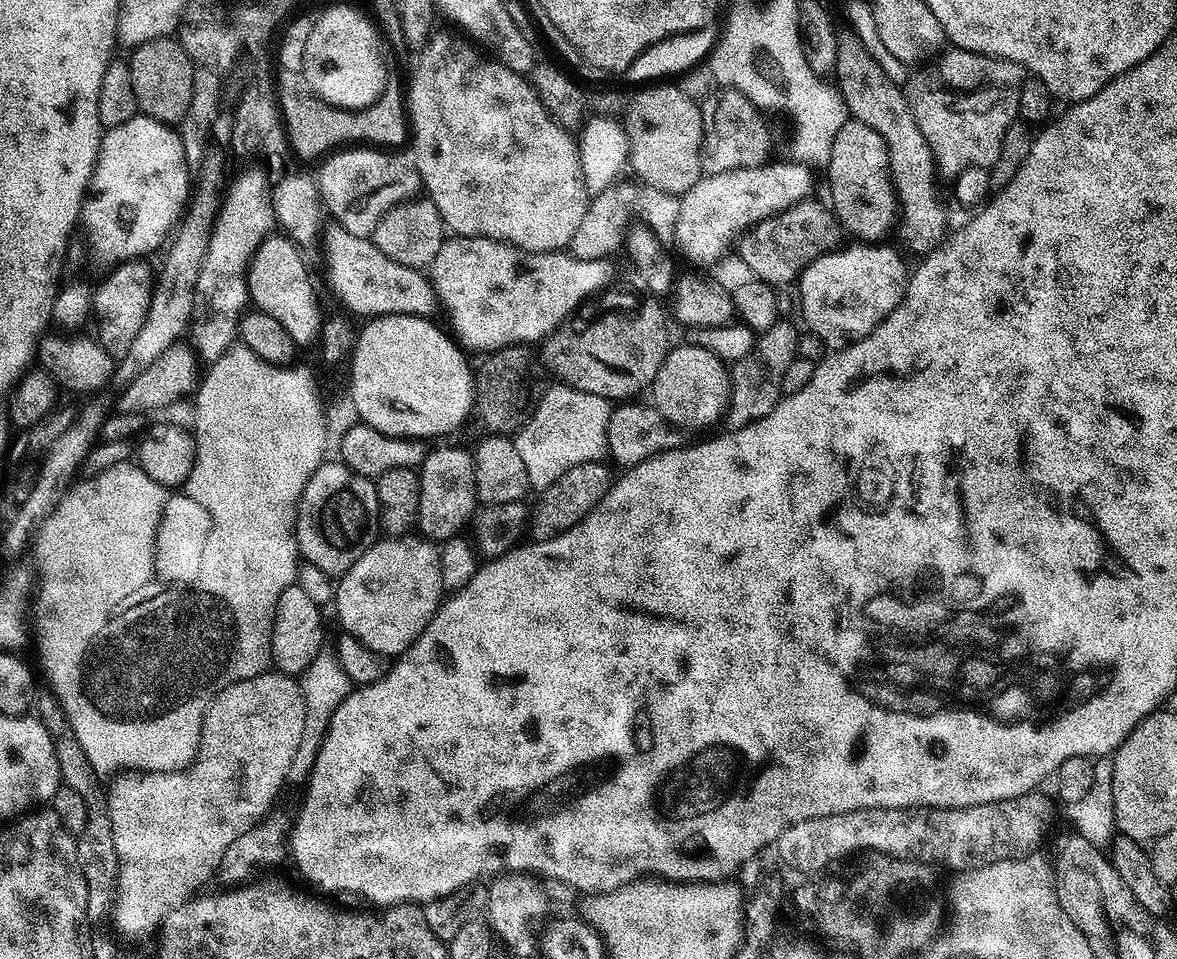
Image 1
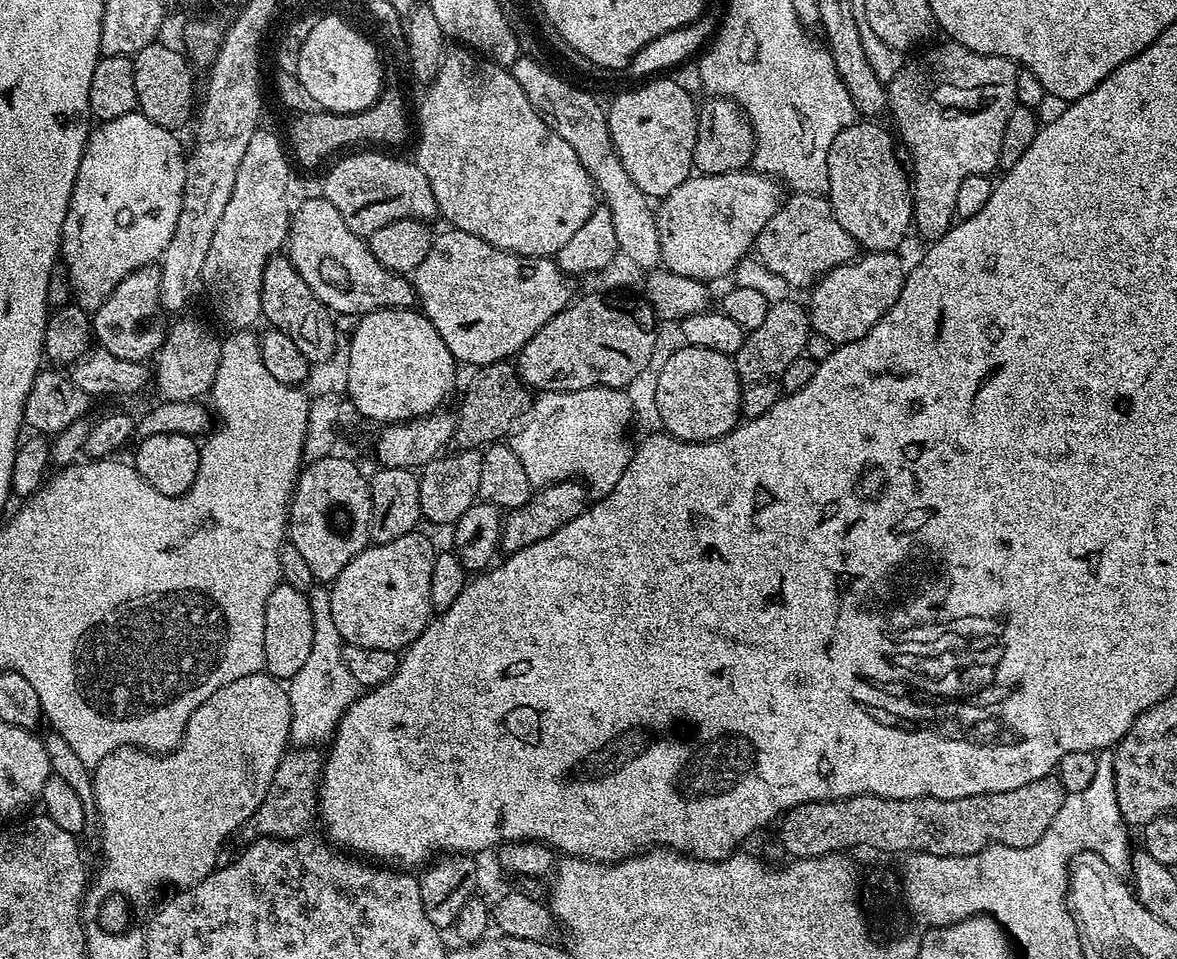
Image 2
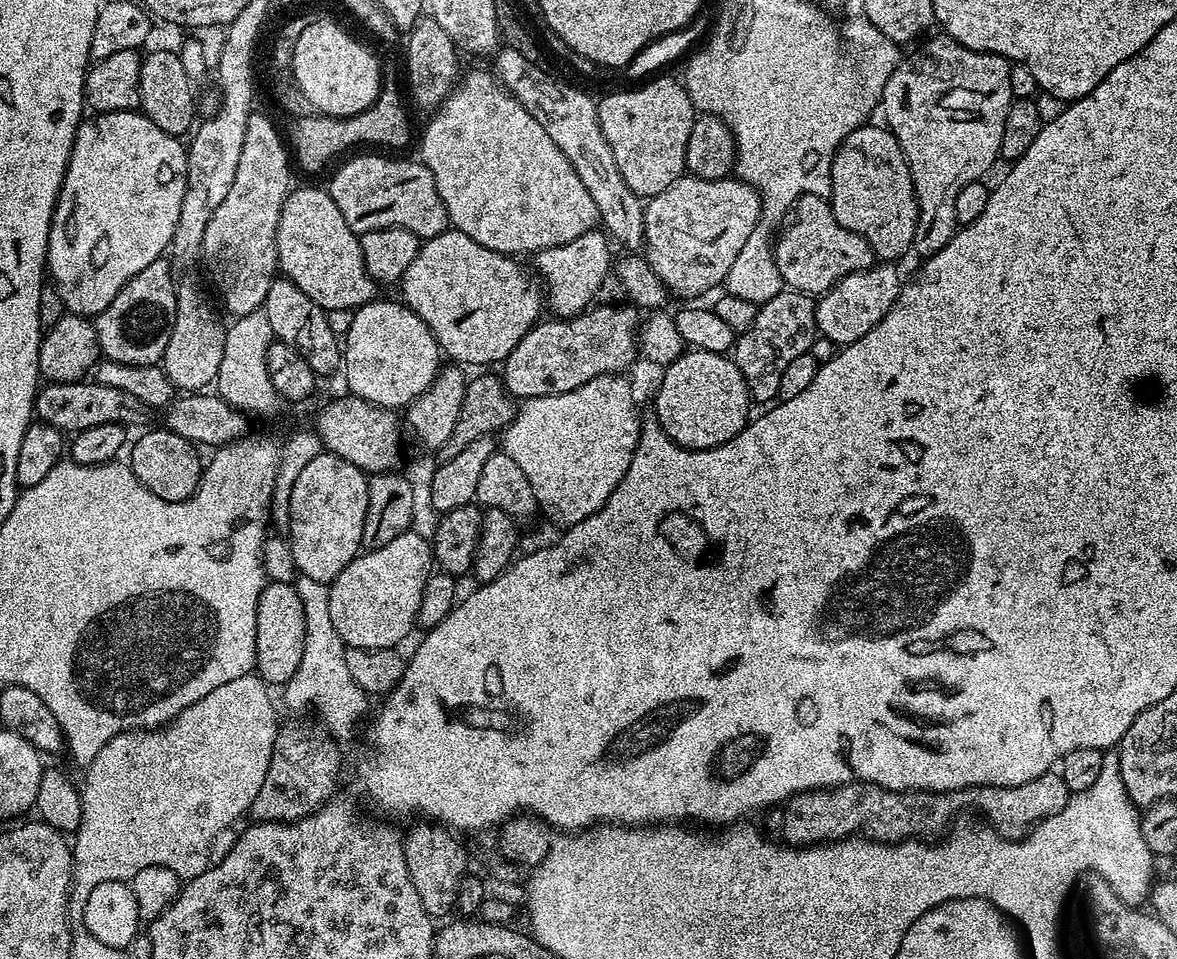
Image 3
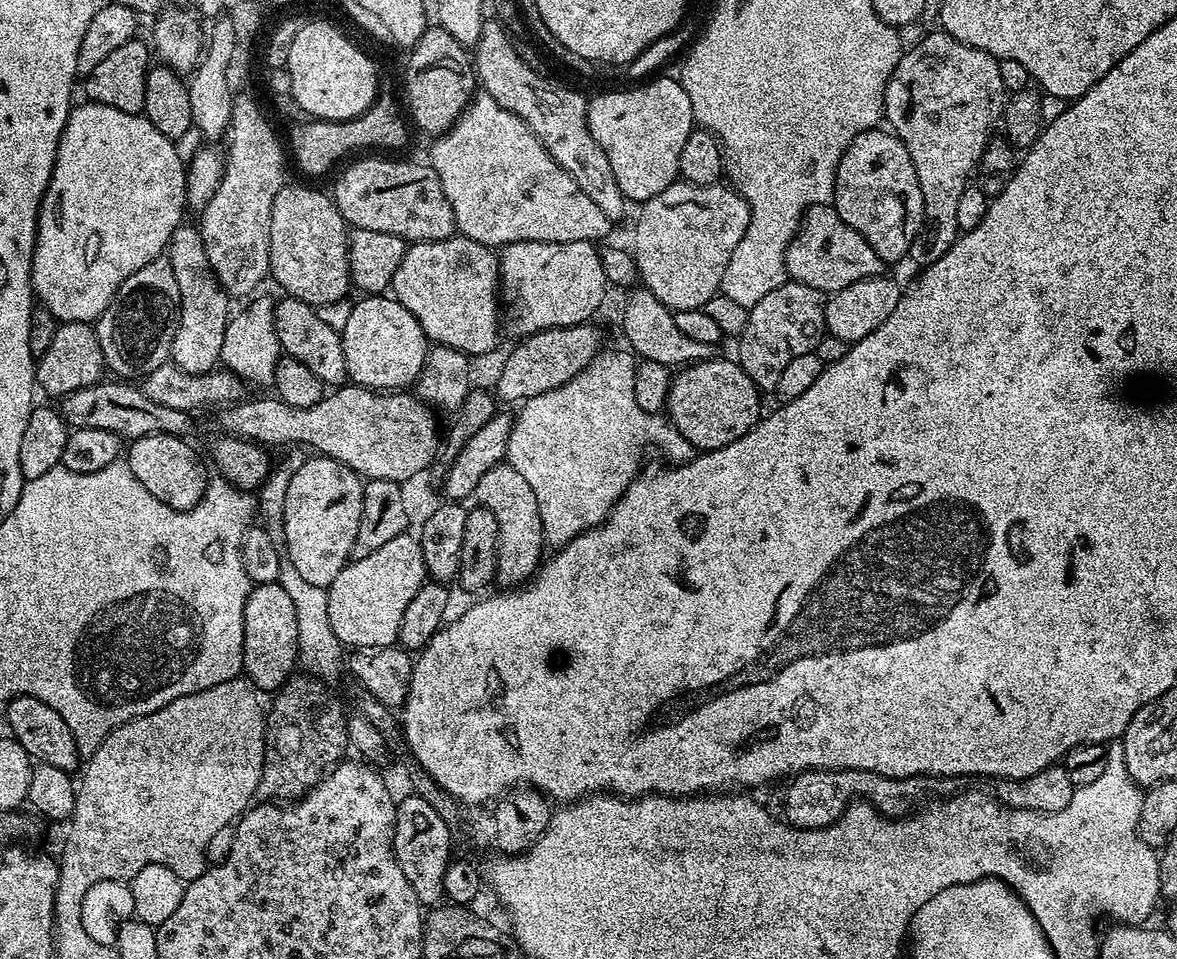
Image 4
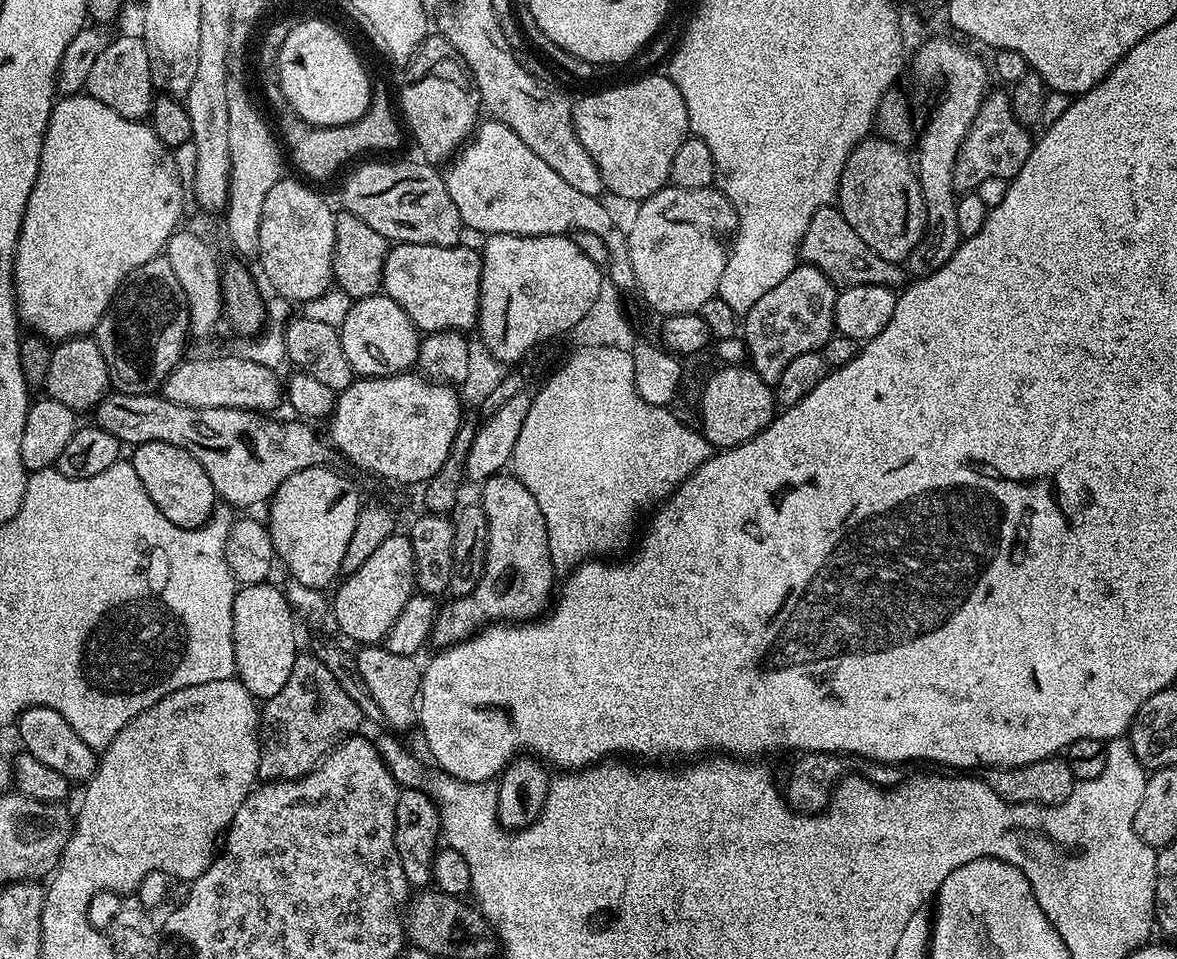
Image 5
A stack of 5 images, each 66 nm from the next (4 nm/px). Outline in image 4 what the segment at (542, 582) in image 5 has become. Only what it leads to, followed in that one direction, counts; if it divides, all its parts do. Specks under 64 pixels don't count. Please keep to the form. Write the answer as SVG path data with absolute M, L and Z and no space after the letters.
M506 462L495 464L478 481L474 500L479 507L490 510L496 519L496 578L501 589L511 590L527 584L542 563L540 547L545 547L546 537L542 526L542 514L538 514L538 498L526 483L526 478Z

